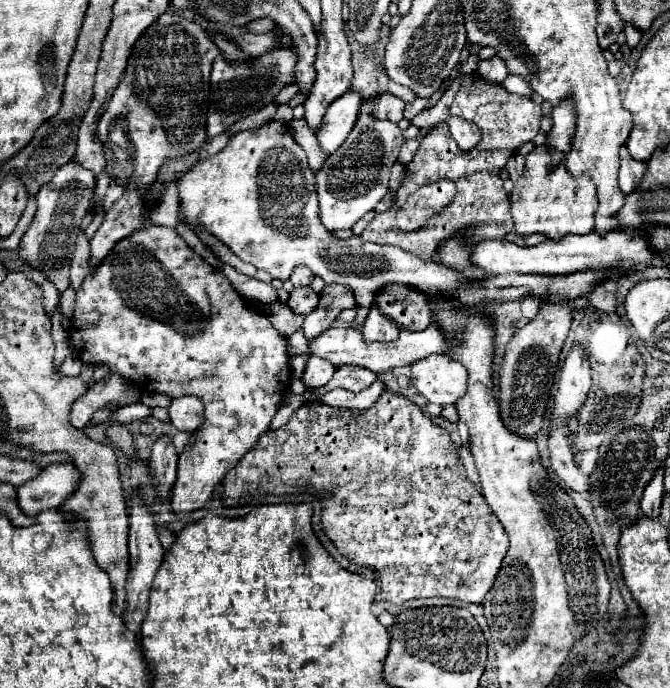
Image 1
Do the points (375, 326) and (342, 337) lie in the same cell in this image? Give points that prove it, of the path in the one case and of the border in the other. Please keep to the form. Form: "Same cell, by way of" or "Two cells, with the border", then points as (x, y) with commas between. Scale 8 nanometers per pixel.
Two cells, with the border (361, 329), (362, 336), (364, 336), (364, 338), (368, 342), (394, 341), (395, 339), (398, 339), (401, 330)

